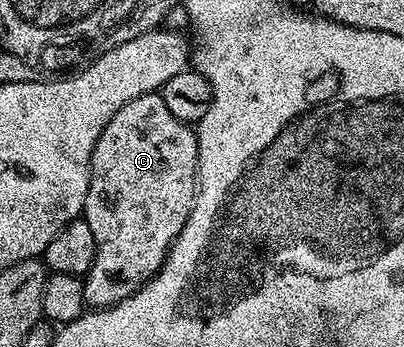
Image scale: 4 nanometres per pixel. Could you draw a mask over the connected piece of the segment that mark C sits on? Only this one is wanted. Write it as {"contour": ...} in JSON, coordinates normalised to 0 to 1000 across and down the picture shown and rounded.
{"contour":[[[361,265],[349,271],[349,282],[329,282],[329,294],[309,294],[309,305],[300,305],[300,317],[290,317],[290,329],[280,329],[280,340],[270,340],[270,363],[260,363],[260,375],[250,375],[250,398],[240,398],[240,421],[230,421],[230,444],[225,447],[225,522],[220,524],[220,548],[210,559],[210,594],[205,597],[203,631],[220,640],[220,663],[230,663],[230,697],[240,697],[240,732],[230,744],[230,767],[203,798],[205,833],[210,836],[210,879],[218,890],[243,893],[248,888],[275,888],[290,870],[300,870],[309,859],[319,859],[347,830],[356,813],[374,804],[394,784],[394,769],[403,764],[403,746],[413,738],[423,700],[438,686],[438,674],[448,674],[448,663],[458,651],[458,640],[473,614],[473,597],[483,588],[483,545],[488,539],[488,510],[493,504],[493,435],[488,432],[488,398],[483,395],[485,372],[468,357],[450,357],[438,340],[428,340],[428,329],[418,329],[418,305],[408,305],[401,274],[394,265]]]}

